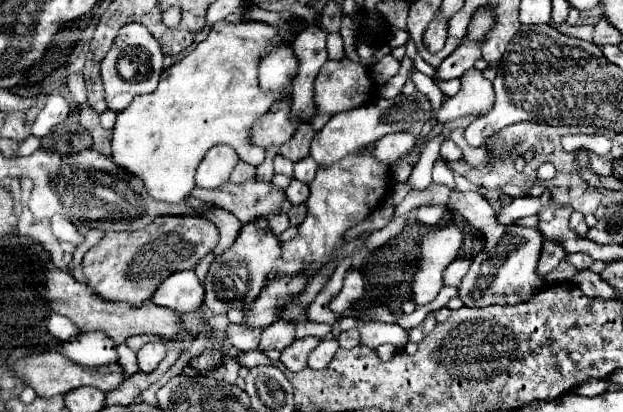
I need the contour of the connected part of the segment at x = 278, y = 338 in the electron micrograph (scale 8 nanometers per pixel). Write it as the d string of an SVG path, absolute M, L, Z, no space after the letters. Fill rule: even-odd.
M277 320L269 328L263 330L259 348L261 350L283 350L287 348L295 338L295 326L289 320Z

